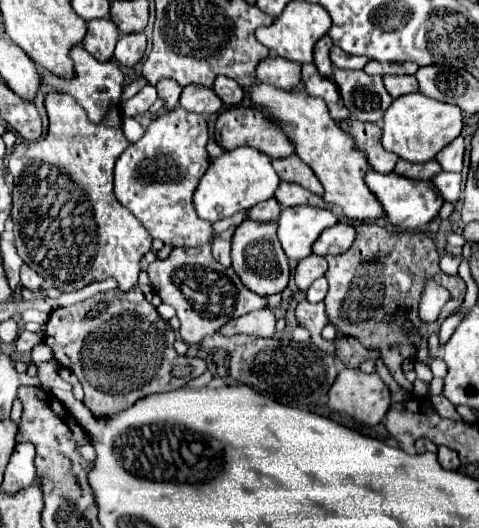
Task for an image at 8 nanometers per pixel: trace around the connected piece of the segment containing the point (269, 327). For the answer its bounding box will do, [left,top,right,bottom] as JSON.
[219,309,275,337]

